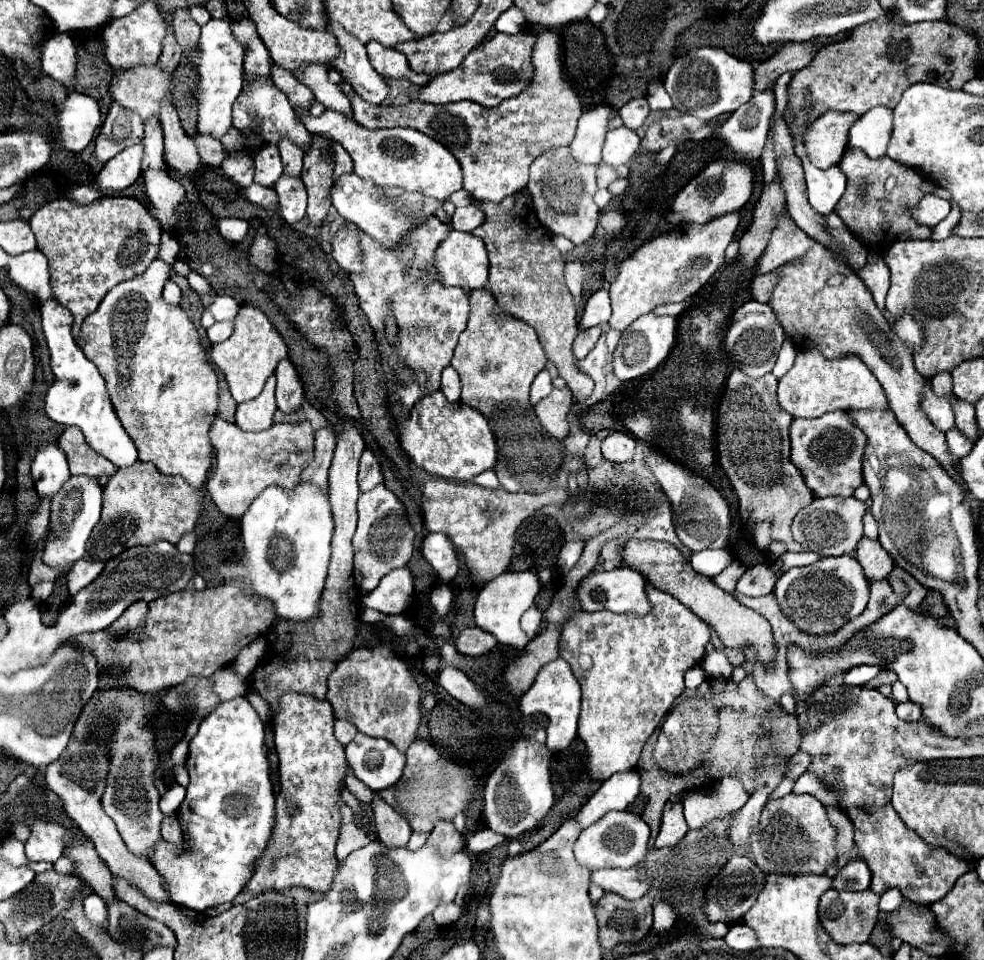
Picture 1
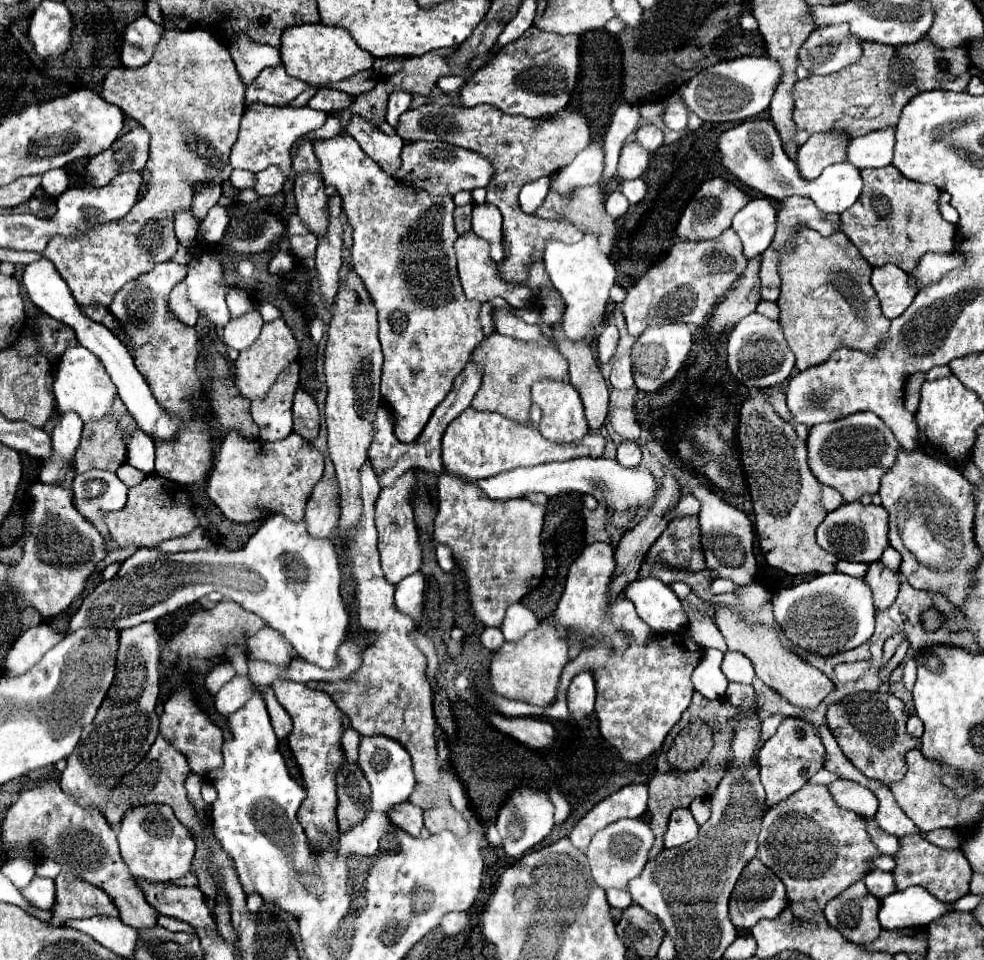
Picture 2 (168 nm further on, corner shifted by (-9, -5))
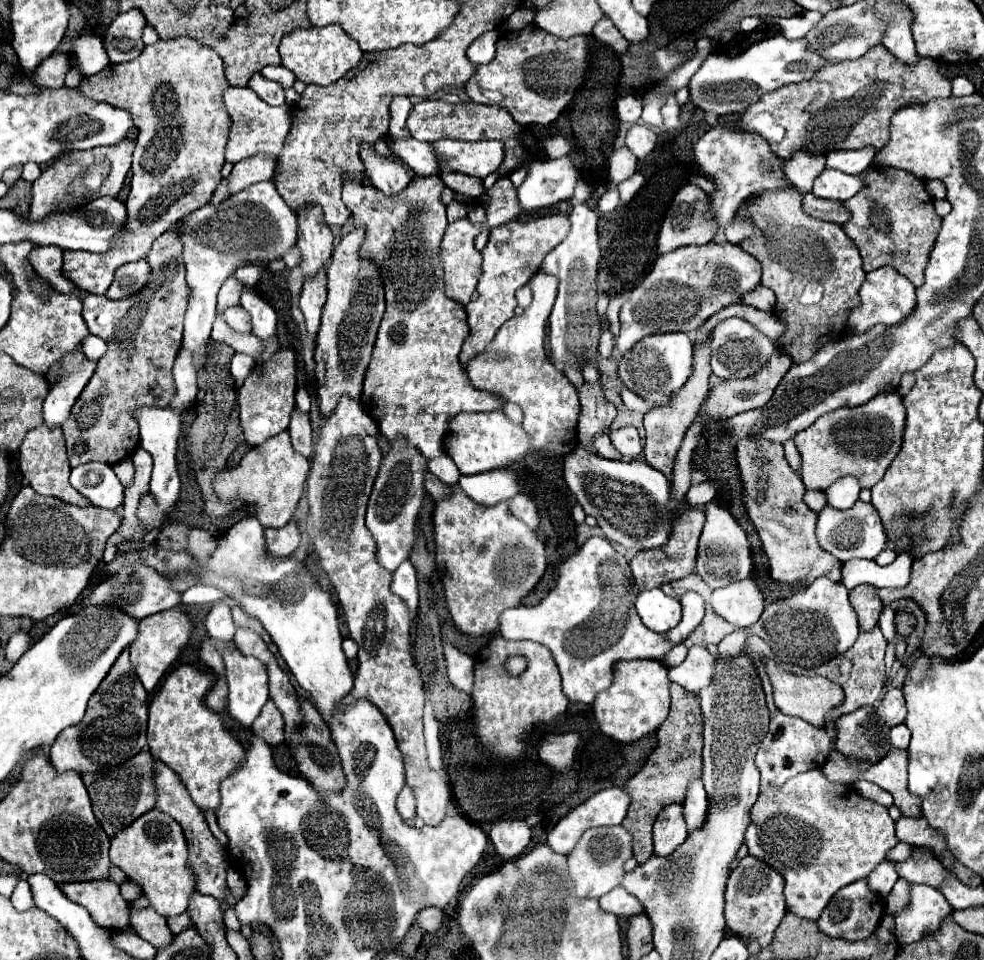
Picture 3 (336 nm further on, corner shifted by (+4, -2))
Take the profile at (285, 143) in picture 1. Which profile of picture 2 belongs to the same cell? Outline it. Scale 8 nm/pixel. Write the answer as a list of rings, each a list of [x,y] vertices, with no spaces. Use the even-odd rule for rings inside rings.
[[[304,174],[304,178],[296,178],[294,182],[296,212],[318,238],[328,230],[328,196],[324,188],[322,178],[316,178],[316,174]]]

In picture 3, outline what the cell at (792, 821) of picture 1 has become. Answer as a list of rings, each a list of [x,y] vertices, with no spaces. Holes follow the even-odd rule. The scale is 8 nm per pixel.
[[[811,769],[791,777],[781,787],[763,787],[751,809],[751,825],[747,827],[745,843],[749,855],[765,861],[783,875],[787,911],[815,921],[841,887],[865,879],[881,861],[885,861],[887,851],[897,845],[897,839],[895,821],[889,817],[887,807],[863,799],[851,785],[831,783],[819,769]]]

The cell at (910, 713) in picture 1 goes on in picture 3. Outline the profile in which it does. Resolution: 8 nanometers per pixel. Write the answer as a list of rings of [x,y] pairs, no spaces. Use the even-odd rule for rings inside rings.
[[[901,723],[901,725],[895,725],[891,727],[891,733],[889,733],[889,741],[893,747],[899,747],[899,749],[907,749],[909,747],[909,735],[911,731]]]

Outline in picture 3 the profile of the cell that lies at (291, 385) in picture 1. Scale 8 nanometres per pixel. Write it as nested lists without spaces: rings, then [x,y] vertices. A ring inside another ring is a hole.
[[[295,409],[291,413],[291,421],[289,421],[289,435],[293,441],[295,451],[299,451],[301,455],[309,457],[311,455],[311,423],[309,423],[309,415]]]

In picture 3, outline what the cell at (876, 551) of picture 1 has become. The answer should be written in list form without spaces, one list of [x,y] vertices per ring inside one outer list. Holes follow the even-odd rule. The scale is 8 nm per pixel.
[[[859,585],[859,587],[851,589],[849,597],[851,597],[851,605],[857,611],[859,627],[863,631],[871,631],[879,619],[879,613],[883,611],[883,601],[877,595],[877,587]]]

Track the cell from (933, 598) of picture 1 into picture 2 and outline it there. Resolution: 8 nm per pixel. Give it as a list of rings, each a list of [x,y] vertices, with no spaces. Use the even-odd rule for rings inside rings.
[[[934,608],[922,612],[920,620],[922,620],[922,626],[924,626],[926,630],[938,630],[938,628],[942,626],[942,614],[940,614],[938,610],[934,610]]]

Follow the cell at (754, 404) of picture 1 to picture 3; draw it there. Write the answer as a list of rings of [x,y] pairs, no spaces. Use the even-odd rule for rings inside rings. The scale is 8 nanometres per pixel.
[[[751,439],[751,443],[739,443],[737,463],[743,479],[743,505],[757,529],[763,553],[769,559],[771,577],[781,583],[811,583],[821,575],[829,577],[831,581],[839,581],[841,561],[817,545],[817,513],[805,505],[805,485],[789,467],[783,445],[769,443],[769,439]]]

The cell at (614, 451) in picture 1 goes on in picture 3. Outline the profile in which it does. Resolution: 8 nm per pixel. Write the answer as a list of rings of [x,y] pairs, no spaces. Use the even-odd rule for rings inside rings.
[[[623,427],[619,431],[611,431],[609,437],[611,437],[613,447],[617,447],[617,451],[627,459],[639,457],[643,451],[641,441],[639,441],[639,433],[635,427]]]

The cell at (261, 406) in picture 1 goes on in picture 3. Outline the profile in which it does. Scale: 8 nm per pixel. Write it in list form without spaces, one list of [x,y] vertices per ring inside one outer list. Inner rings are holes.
[[[279,349],[275,355],[271,355],[271,359],[255,367],[239,389],[237,403],[241,427],[249,445],[255,447],[285,431],[289,425],[289,415],[295,409],[295,353],[291,349]]]

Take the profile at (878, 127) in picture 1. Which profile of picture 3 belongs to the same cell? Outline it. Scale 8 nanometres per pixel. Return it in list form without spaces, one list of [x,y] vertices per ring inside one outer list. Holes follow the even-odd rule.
[[[871,147],[849,149],[849,151],[829,151],[827,167],[839,169],[849,175],[859,175],[873,163],[873,157],[875,157],[875,149],[871,149]]]

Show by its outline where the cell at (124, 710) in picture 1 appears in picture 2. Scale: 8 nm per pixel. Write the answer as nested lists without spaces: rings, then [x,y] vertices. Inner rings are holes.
[[[164,804],[144,806],[124,814],[124,822],[118,830],[118,844],[122,858],[130,868],[130,874],[134,878],[152,882],[170,882],[188,874],[196,850],[188,828],[182,826],[180,820],[174,816],[174,810]]]

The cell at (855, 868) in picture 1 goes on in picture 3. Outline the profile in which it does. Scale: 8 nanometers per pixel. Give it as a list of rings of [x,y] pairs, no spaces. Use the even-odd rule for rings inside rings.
[[[883,861],[883,863],[879,863],[879,867],[875,867],[875,871],[871,871],[871,875],[867,875],[867,885],[877,895],[885,897],[885,895],[889,895],[889,891],[893,889],[897,879],[899,879],[899,875],[895,871],[895,863]]]

